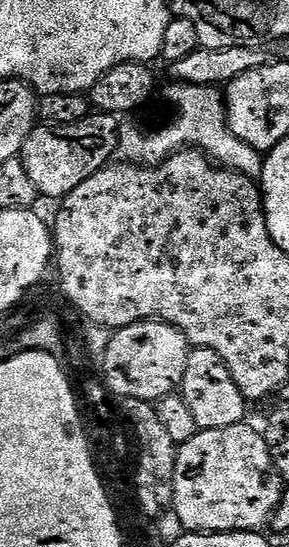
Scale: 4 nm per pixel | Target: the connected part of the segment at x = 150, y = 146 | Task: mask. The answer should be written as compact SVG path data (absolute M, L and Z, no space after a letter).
M174 83L167 92L175 116L164 128L156 132L146 132L135 124L124 123L119 129L118 155L127 162L158 162L166 160L181 148L197 146L200 152L207 153L216 164L240 172L250 180L258 181L263 175L264 157L253 146L241 142L227 125L226 101L222 91L216 87L193 86Z

